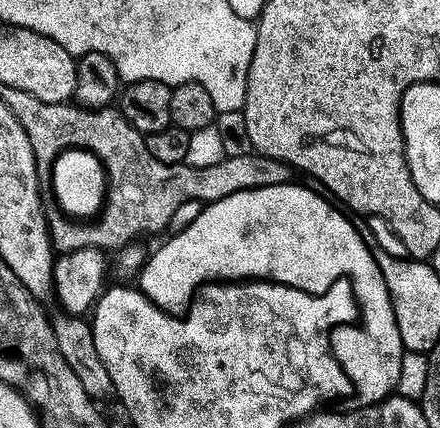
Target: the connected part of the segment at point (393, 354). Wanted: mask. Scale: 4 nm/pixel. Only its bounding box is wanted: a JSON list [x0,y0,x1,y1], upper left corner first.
[139,184,407,369]

